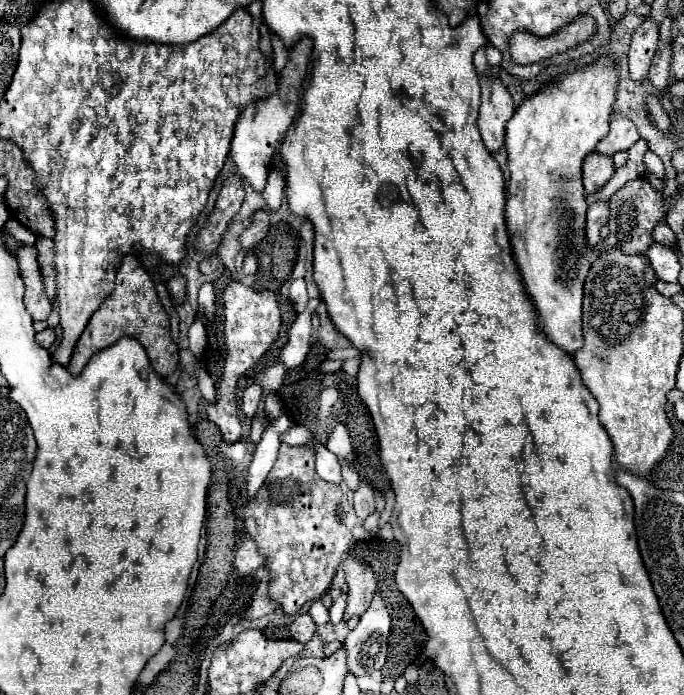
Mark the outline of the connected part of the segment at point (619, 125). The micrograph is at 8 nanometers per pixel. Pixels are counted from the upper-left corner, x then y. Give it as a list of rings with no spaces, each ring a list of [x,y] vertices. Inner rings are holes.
[[[612,116],[610,118],[610,132],[604,140],[598,142],[596,152],[604,154],[604,156],[612,156],[616,152],[626,152],[638,138],[640,138],[640,134],[628,118]]]

